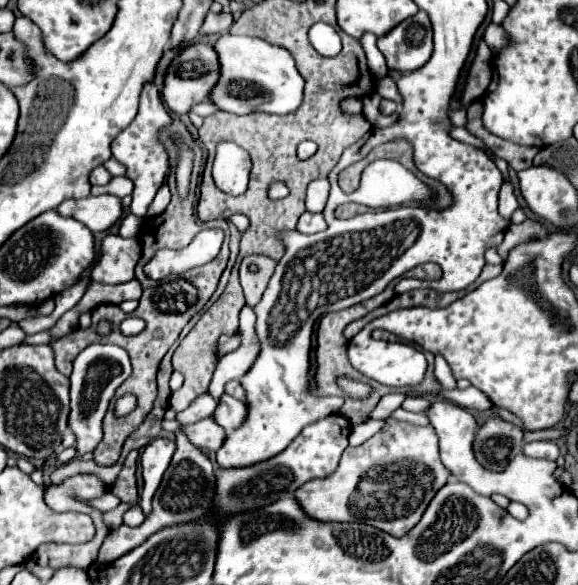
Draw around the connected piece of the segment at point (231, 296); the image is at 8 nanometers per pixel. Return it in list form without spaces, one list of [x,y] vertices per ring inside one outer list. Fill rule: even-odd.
[[[238,264],[232,268],[232,276],[230,282],[226,286],[226,290],[222,292],[222,296],[200,316],[200,320],[194,324],[194,328],[190,330],[190,334],[180,342],[176,352],[172,357],[173,369],[177,370],[184,376],[184,384],[180,390],[174,392],[174,396],[170,396],[170,408],[174,412],[186,410],[198,396],[202,396],[208,390],[208,384],[212,380],[214,374],[214,366],[216,366],[216,358],[218,358],[218,338],[222,334],[226,336],[234,336],[238,332],[238,314],[244,308],[244,294],[242,294],[242,286],[238,280]]]

